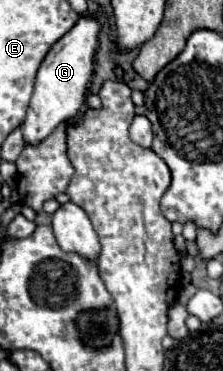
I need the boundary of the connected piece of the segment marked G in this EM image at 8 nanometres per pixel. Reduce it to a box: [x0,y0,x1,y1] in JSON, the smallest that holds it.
[23,17,99,145]

